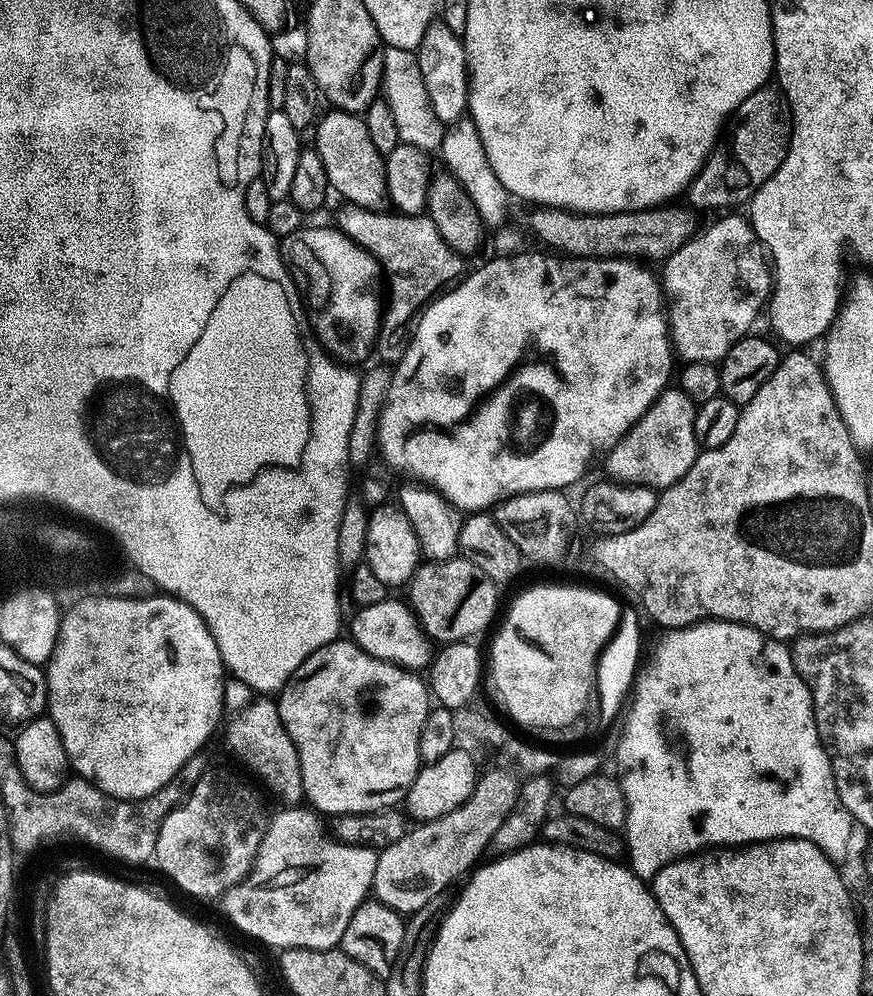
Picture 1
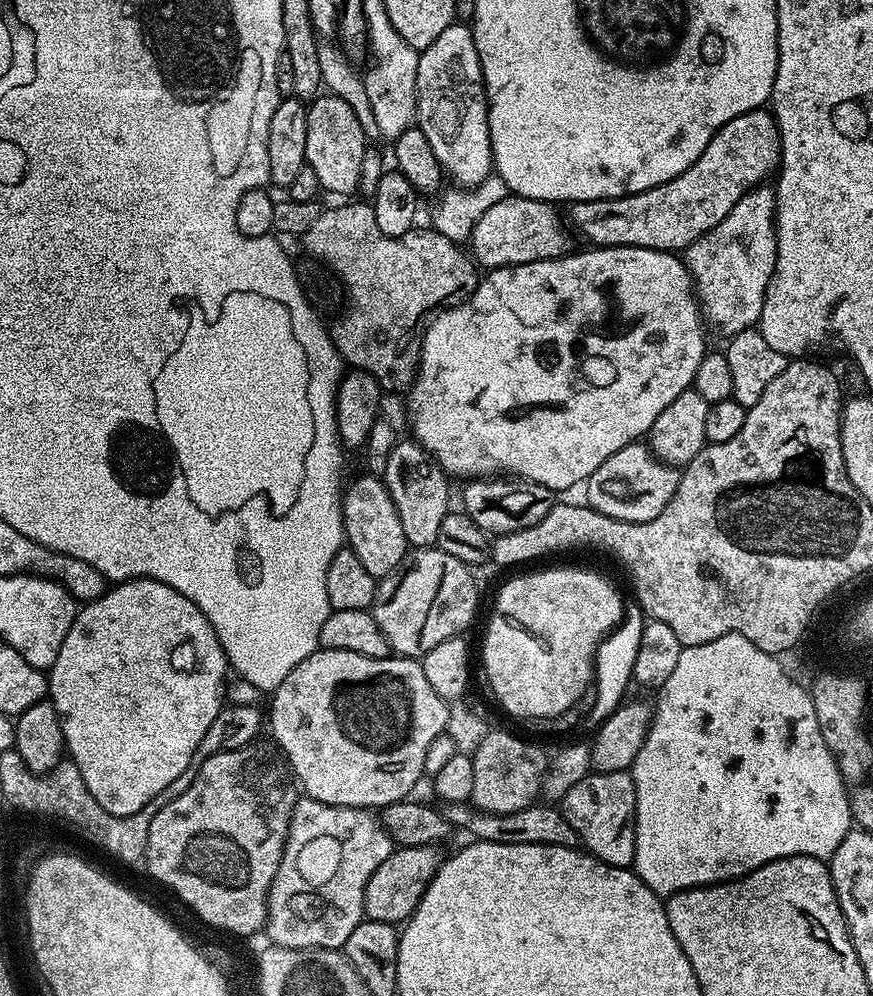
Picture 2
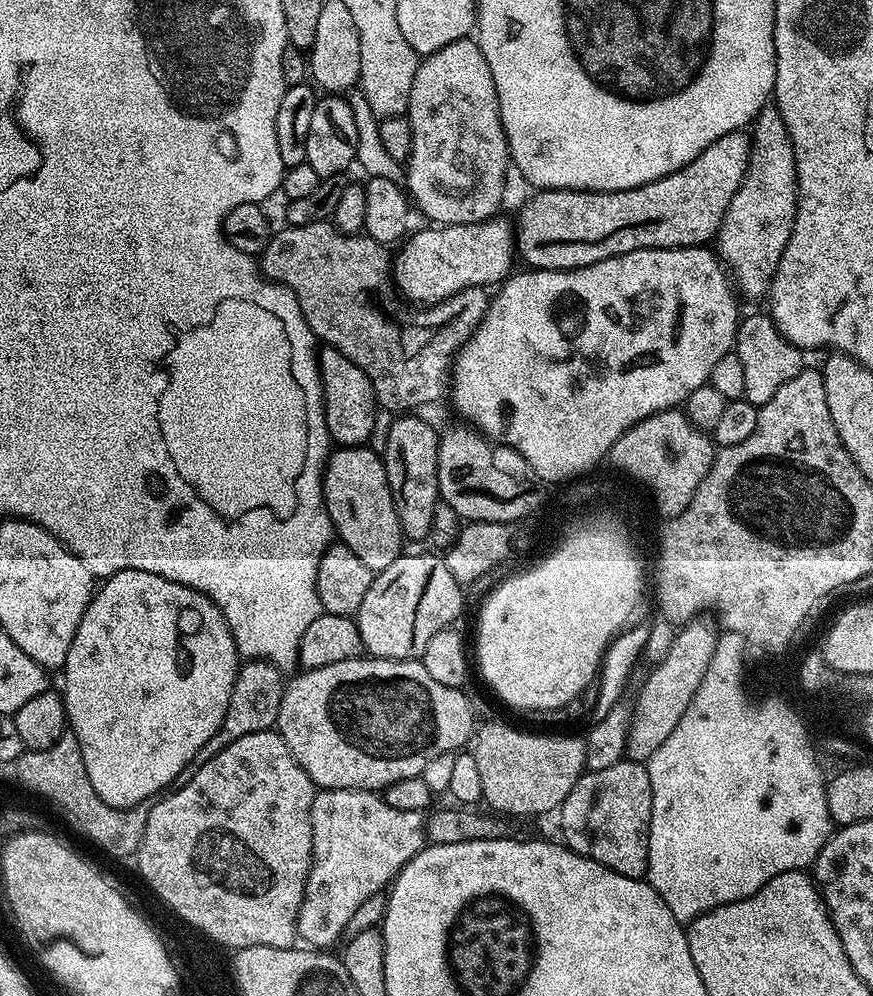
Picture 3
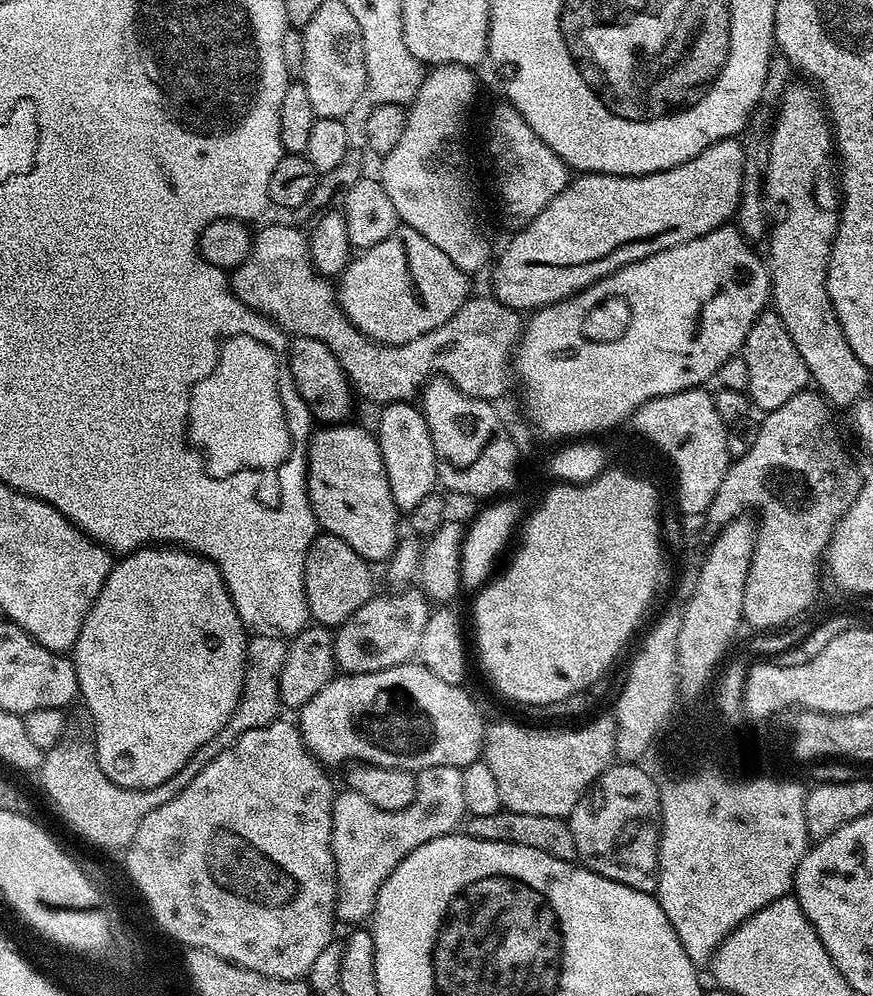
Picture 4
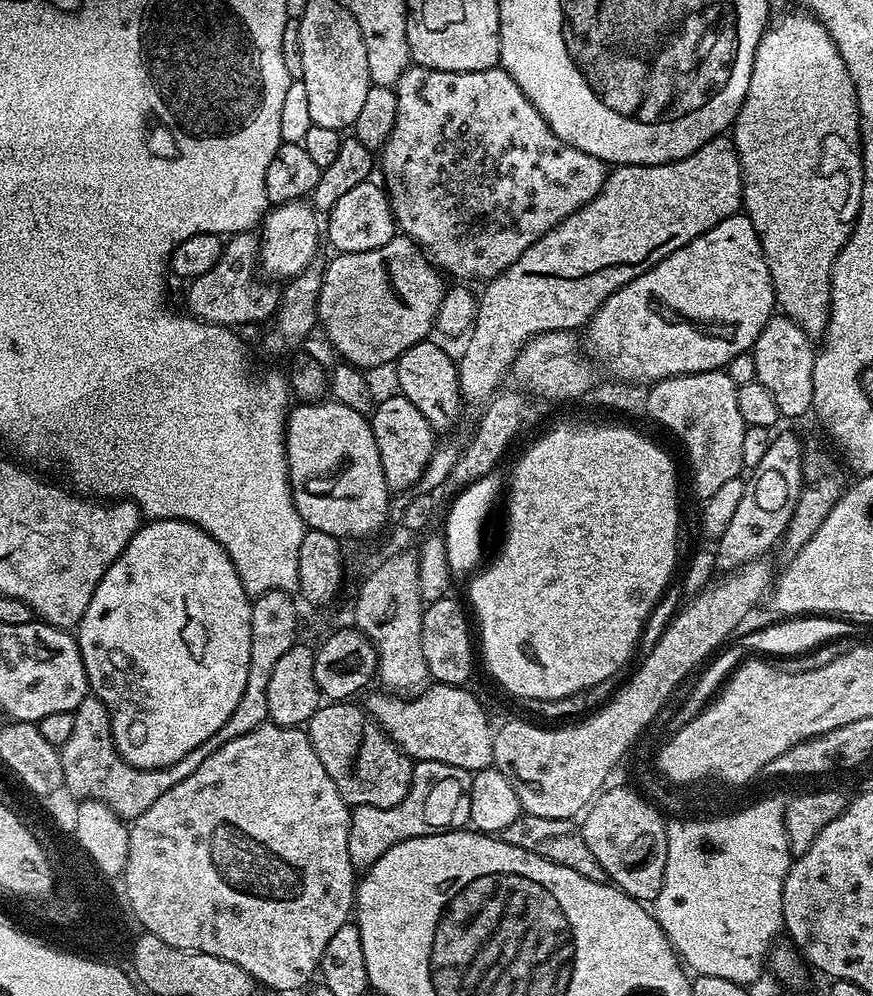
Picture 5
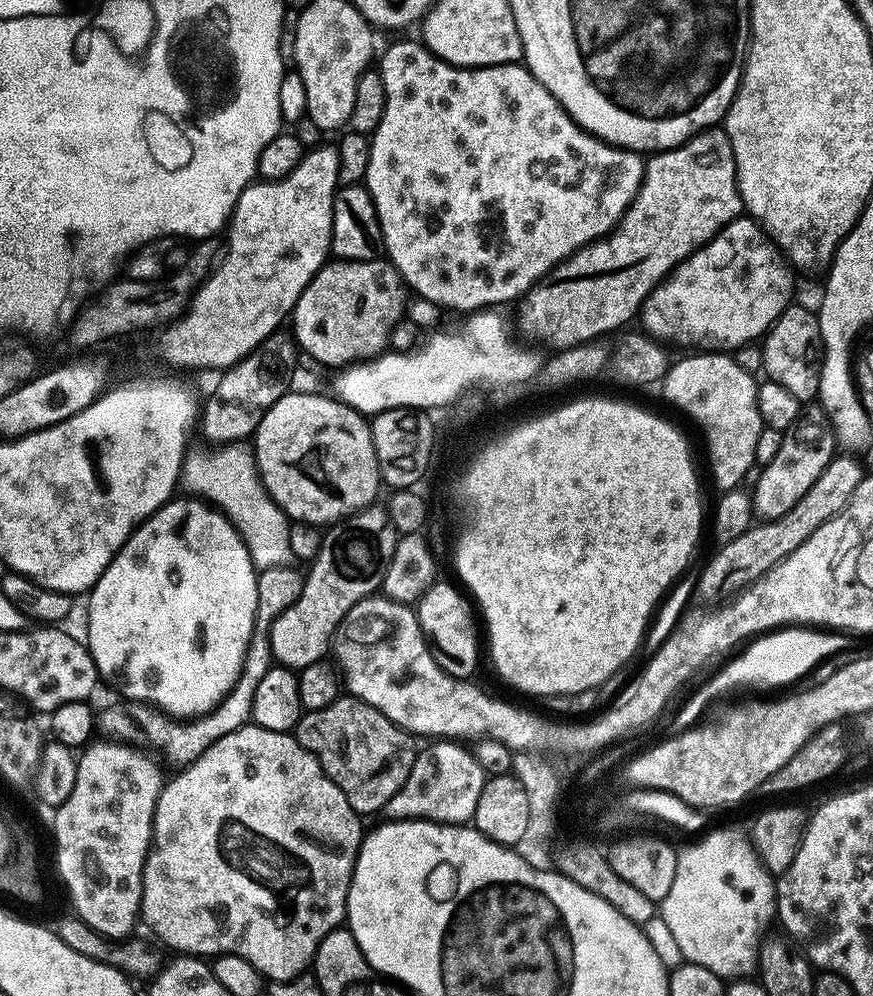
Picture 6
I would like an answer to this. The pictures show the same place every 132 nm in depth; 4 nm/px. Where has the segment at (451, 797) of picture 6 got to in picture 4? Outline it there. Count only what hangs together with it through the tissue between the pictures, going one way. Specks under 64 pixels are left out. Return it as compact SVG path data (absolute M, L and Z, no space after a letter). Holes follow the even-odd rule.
M454 766L422 768L416 776L414 802L406 810L378 810L362 794L336 792L332 807L332 853L336 863L336 918L348 926L367 921L376 910L380 887L392 871L418 846L455 833L465 819L462 802L462 771Z

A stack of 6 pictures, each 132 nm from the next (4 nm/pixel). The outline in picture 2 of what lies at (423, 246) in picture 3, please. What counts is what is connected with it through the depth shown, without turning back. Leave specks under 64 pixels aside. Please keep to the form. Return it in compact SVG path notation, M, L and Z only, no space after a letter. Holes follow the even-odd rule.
M509 194L500 202L486 210L474 226L470 239L470 255L481 269L509 268L515 264L526 262L542 262L543 260L557 260L559 256L567 256L573 251L574 245L570 237L564 233L564 224L555 212L553 205L547 200L531 200L525 196Z

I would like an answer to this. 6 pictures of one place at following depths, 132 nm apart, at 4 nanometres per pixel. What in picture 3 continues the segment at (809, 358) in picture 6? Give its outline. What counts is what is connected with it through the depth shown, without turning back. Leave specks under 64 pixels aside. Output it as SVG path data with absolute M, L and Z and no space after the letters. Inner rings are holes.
M756 312L753 316L745 315L741 319L738 330L736 331L736 343L734 351L738 354L738 359L742 361L744 369L746 390L744 399L754 405L762 405L770 402L774 398L774 393L781 386L790 382L794 374L803 372L806 367L804 361L805 353L776 329L776 323L772 321L771 315Z

